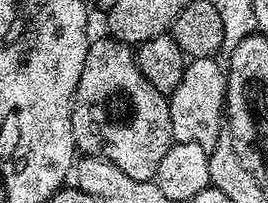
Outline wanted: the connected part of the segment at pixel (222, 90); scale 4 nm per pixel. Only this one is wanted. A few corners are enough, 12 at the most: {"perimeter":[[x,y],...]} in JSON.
{"perimeter":[[191,58],[169,95],[171,136],[208,152],[221,141],[227,70]]}

